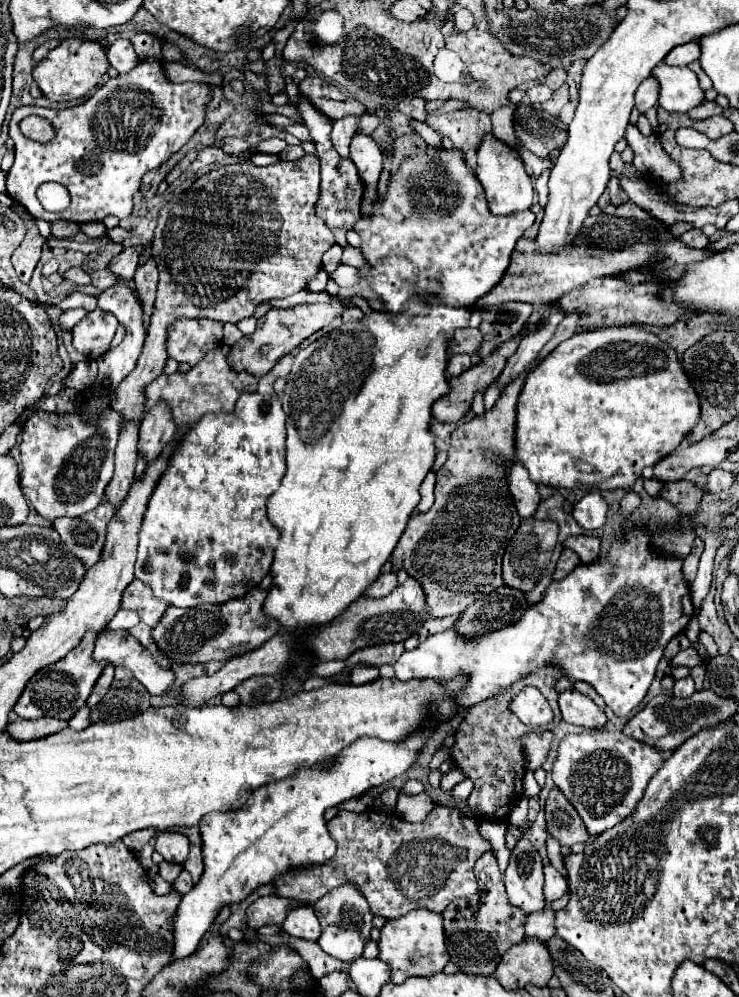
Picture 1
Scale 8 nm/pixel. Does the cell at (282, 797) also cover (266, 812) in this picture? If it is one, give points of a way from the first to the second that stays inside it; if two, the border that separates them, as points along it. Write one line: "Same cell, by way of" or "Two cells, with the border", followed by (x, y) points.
Same cell, by way of (272, 807)

